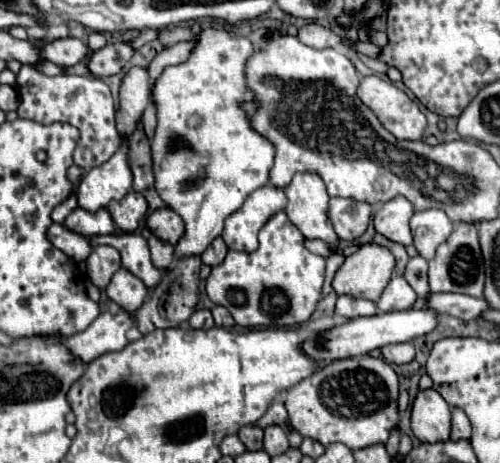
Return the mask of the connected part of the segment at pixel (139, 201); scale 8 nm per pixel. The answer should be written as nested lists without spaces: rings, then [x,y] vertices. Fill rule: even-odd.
[[[129,191],[121,201],[111,201],[107,209],[119,229],[123,229],[125,233],[133,233],[147,211],[147,201],[141,193]]]

